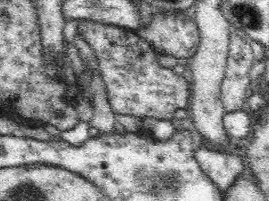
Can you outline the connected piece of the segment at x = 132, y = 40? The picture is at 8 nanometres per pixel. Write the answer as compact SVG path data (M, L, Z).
M83 20L78 35L96 49L100 71L104 75L108 97L116 114L135 117L158 118L175 121L178 108L188 111L190 106L190 85L186 79L163 68L158 63L158 55L148 42L142 40L135 31L115 26L102 26L93 20Z

